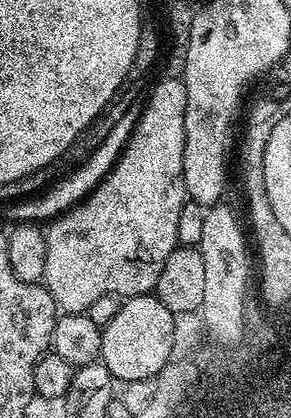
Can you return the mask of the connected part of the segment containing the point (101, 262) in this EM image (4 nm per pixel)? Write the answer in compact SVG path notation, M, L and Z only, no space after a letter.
M162 76L163 79L154 87L148 90L144 98L142 114L139 115L138 122L135 123L134 131L129 137L124 149L118 155L117 161L110 171L98 185L82 198L72 209L66 210L58 217L48 222L45 229L45 242L47 243L47 267L43 284L53 296L53 301L57 304L61 313L88 313L89 308L97 299L103 296L113 296L118 299L128 299L131 297L143 297L152 294L157 287L159 271L163 271L163 263L167 255L171 255L173 249L178 248L177 236L179 235L179 211L187 204L187 194L185 192L185 180L183 179L183 143L185 142L185 116L187 115L187 87L181 77Z

